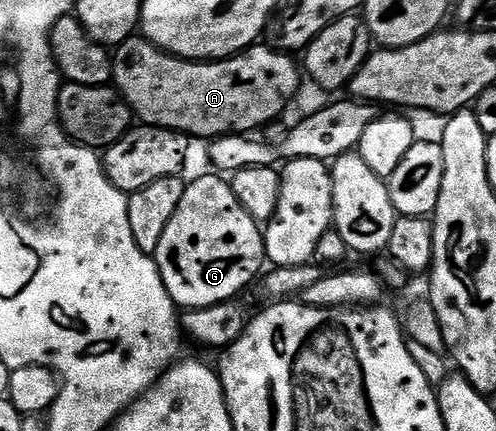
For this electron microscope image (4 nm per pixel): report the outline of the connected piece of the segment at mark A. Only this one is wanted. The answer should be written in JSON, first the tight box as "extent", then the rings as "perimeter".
{"extent":[112,35,300,139],"perimeter":[[[135,35],[117,46],[112,57],[112,81],[129,105],[131,114],[143,125],[175,129],[194,139],[213,139],[230,134],[250,135],[255,132],[253,129],[261,130],[281,118],[286,105],[298,92],[300,65],[294,60],[291,54],[279,53],[277,49],[271,49],[269,44],[255,43],[249,49],[220,61],[188,61],[165,53],[151,41]]]}

